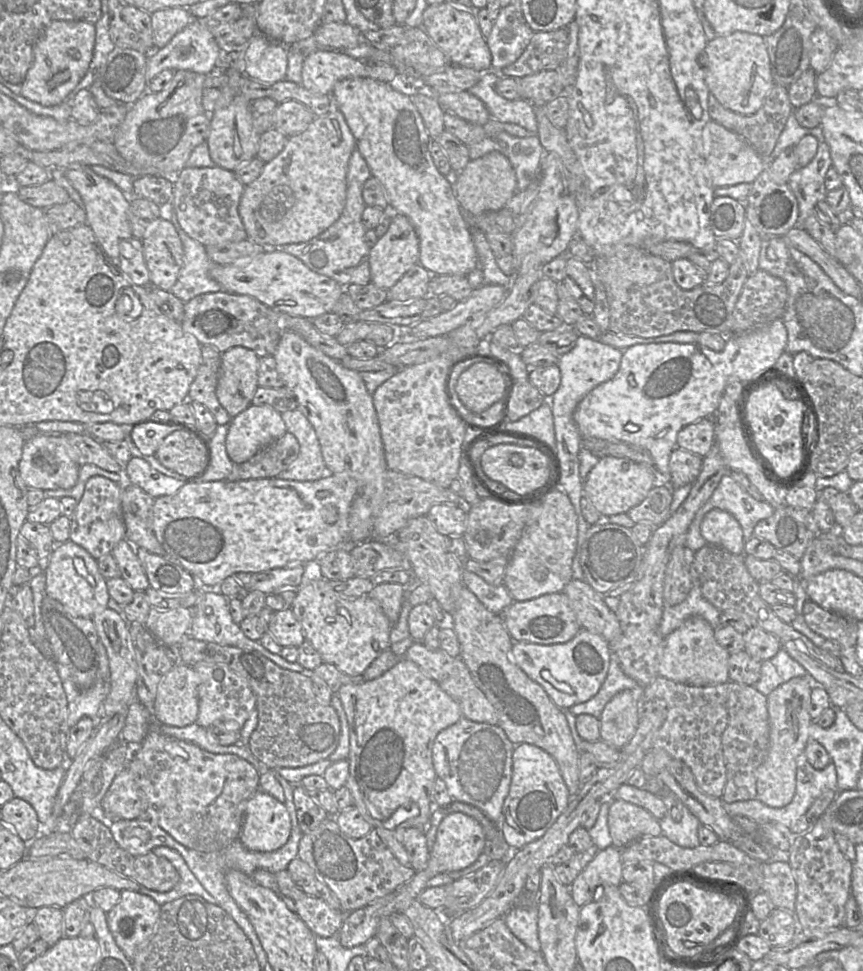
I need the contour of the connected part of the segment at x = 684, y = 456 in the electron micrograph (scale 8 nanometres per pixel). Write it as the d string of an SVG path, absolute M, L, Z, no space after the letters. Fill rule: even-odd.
M676 447L669 459L669 485L671 488L676 489L692 484L701 471L702 458Z

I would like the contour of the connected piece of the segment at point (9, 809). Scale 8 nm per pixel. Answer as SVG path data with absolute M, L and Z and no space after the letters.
M14 797L1 806L4 825L10 827L23 841L30 843L43 831L37 813L26 800Z

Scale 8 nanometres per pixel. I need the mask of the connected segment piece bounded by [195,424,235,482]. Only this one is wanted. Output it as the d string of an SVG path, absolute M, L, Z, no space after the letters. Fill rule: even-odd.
M229 424L218 425L211 437L208 437L210 458L205 471L196 477L196 482L227 480L233 470L234 463L226 452L226 436Z

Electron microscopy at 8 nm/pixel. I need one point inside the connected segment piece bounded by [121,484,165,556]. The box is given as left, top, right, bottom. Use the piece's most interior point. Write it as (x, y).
(137, 505)

